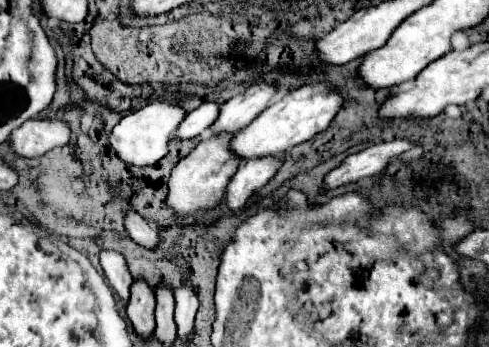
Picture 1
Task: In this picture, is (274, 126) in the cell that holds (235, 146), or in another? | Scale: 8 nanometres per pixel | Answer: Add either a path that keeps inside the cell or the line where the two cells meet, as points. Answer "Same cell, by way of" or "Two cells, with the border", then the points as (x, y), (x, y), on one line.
Same cell, by way of (254, 141)

